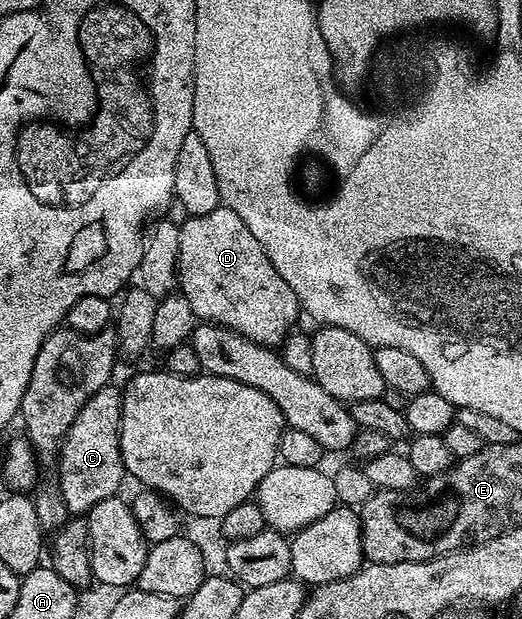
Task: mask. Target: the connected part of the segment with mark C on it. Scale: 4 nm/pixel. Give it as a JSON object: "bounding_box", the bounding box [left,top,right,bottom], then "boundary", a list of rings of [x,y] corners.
{"bounding_box":[57,383,127,515],"boundary":[[[110,383],[103,386],[91,399],[83,405],[83,411],[75,415],[75,423],[67,431],[65,440],[61,442],[57,461],[57,481],[63,503],[67,503],[70,514],[85,515],[95,503],[103,503],[103,499],[114,496],[121,485],[121,480],[126,480],[127,474],[125,464],[121,458],[121,394],[120,388],[116,389],[116,384]]]}

